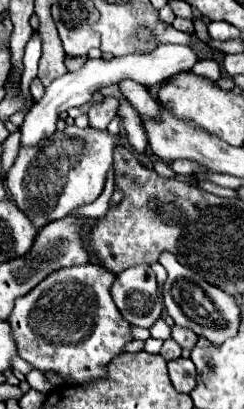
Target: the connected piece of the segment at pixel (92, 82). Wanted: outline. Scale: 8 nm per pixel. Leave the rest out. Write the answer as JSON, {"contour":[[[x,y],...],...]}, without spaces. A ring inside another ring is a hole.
{"contour":[[[161,44],[157,46],[151,54],[129,54],[123,58],[113,58],[109,62],[97,58],[97,60],[89,60],[79,72],[75,74],[65,74],[61,78],[57,78],[55,82],[51,82],[45,88],[45,94],[41,100],[33,102],[33,106],[29,108],[29,112],[25,114],[25,122],[19,128],[21,130],[21,144],[23,146],[35,146],[39,140],[49,138],[55,132],[55,122],[59,118],[61,112],[73,108],[73,106],[83,106],[91,100],[91,94],[117,84],[125,78],[131,78],[143,86],[159,86],[163,80],[169,80],[173,74],[177,72],[187,72],[195,66],[195,62],[199,60],[199,56],[195,54],[195,50],[191,50],[189,46],[181,46],[181,44]]]}

